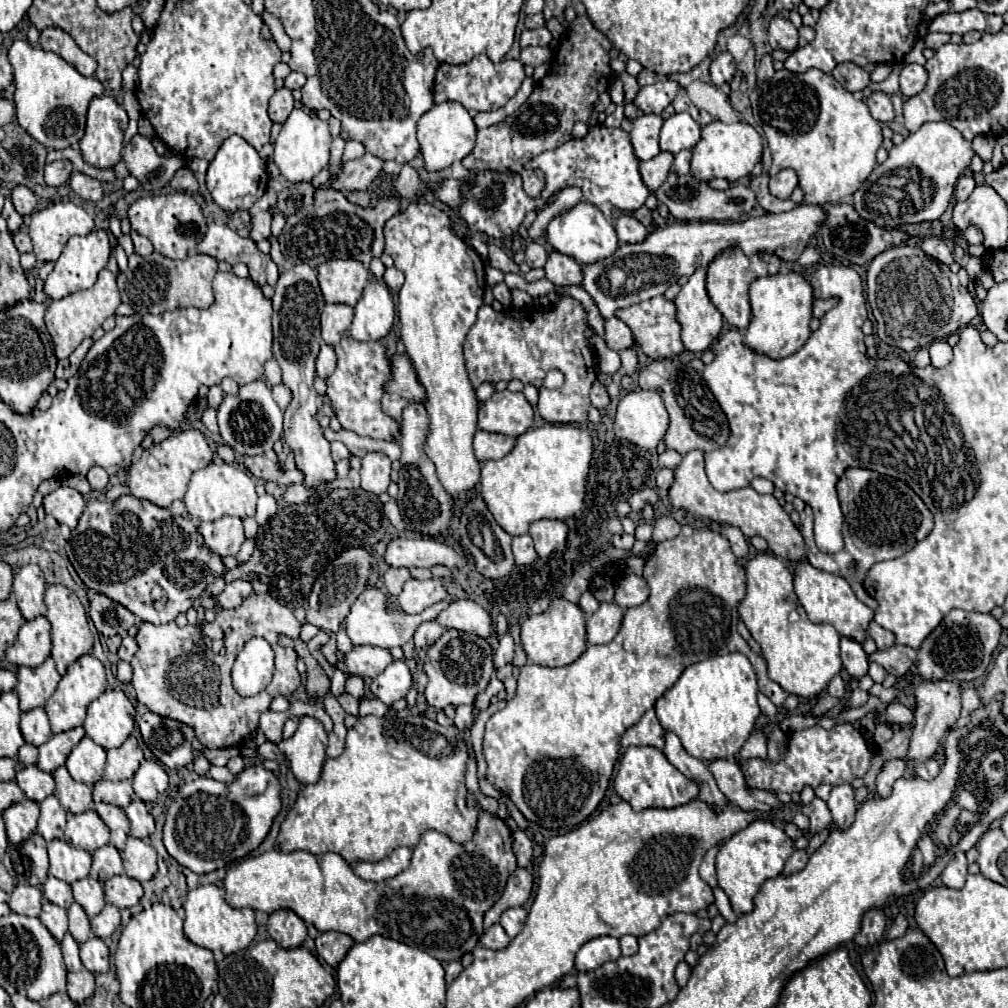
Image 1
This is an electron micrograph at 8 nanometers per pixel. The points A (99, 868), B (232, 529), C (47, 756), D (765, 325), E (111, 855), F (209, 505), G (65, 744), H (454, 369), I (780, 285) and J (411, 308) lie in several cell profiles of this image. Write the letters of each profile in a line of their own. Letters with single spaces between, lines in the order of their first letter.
A E
B
C G
D I
F
H J

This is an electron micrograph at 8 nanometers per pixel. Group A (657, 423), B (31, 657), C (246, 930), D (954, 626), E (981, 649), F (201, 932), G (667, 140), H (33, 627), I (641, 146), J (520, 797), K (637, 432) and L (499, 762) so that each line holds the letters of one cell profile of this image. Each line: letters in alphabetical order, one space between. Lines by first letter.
A K
B H
C F
D E
G
I
J L

